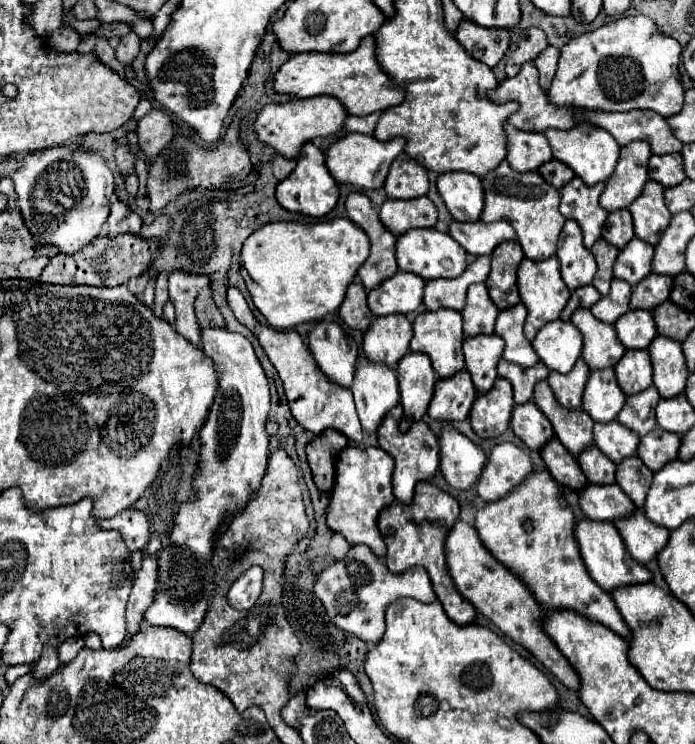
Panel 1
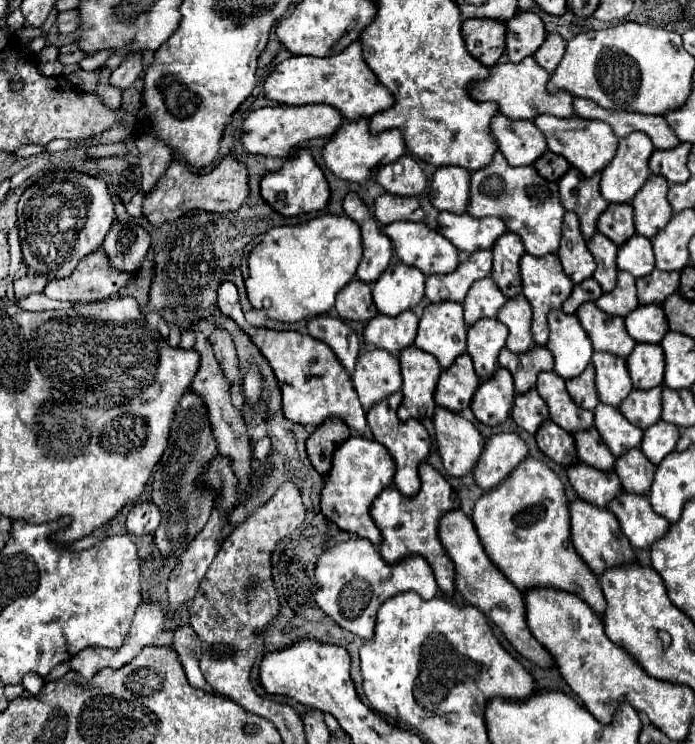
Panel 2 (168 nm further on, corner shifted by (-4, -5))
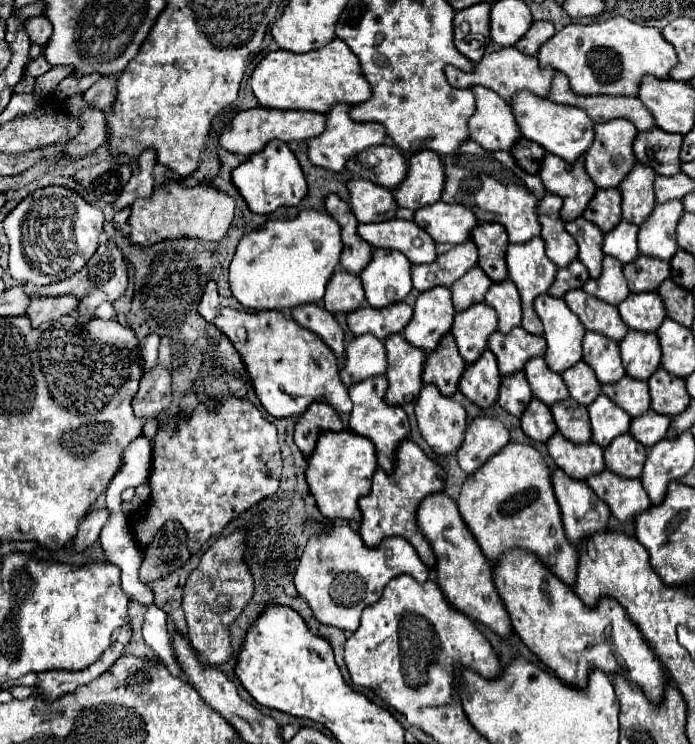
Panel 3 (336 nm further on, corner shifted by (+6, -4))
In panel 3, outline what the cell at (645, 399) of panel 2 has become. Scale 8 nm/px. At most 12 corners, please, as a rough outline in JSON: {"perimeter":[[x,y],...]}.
{"perimeter":[[626,375],[602,393],[630,417],[650,411],[646,381]]}

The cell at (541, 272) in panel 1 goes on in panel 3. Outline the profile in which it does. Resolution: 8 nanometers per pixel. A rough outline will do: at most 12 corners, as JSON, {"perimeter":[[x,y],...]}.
{"perimeter":[[540,237],[508,245],[508,275],[522,297],[522,327],[542,335],[534,299],[558,267]]}

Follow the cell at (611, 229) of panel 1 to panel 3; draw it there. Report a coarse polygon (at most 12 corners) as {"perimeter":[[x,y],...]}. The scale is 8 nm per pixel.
{"perimeter":[[598,189],[584,219],[608,233],[620,223],[620,191]]}

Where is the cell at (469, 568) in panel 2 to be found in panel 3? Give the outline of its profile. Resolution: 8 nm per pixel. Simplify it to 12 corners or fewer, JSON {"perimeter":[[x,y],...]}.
{"perimeter":[[444,493],[426,497],[418,527],[436,581],[456,609],[510,637],[508,611],[482,555]]}

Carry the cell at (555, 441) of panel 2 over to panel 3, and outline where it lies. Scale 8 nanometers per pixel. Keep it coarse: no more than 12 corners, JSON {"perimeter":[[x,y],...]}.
{"perimeter":[[532,399],[520,417],[532,441],[546,443],[556,433],[550,409]]}

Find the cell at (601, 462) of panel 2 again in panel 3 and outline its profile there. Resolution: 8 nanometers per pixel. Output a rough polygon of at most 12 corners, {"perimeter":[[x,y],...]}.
{"perimeter":[[576,401],[552,409],[558,431],[572,443],[592,441],[588,411]]}

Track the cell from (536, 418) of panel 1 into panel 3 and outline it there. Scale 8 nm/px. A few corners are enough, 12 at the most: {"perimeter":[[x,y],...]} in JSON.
{"perimeter":[[524,373],[504,377],[498,405],[520,417],[532,401]]}

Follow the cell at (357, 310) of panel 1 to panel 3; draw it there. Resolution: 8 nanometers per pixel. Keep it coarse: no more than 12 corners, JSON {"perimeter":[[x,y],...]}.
{"perimeter":[[336,271],[324,295],[330,313],[352,313],[366,303],[358,275]]}

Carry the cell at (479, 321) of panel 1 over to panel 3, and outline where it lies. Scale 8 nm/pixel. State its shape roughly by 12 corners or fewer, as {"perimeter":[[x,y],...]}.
{"perimeter":[[480,267],[450,287],[454,309],[482,303],[492,281]]}

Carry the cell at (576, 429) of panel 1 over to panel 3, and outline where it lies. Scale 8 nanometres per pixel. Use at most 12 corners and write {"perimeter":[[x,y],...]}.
{"perimeter":[[542,357],[524,367],[534,397],[548,407],[570,397]]}

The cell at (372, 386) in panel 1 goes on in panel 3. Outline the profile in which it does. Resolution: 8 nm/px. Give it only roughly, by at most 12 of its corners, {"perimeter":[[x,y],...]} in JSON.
{"perimeter":[[356,337],[340,359],[346,387],[386,375],[386,349]]}

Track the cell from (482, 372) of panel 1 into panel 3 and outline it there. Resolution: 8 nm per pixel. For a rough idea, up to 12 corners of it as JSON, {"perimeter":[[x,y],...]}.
{"perimeter":[[484,303],[456,313],[452,335],[472,365],[496,331]]}

